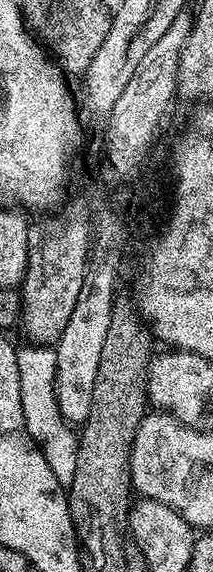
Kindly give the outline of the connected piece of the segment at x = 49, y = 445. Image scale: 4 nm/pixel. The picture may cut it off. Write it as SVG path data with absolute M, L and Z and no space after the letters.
M25 346L17 351L18 382L22 390L22 418L26 418L26 430L30 438L42 450L42 458L54 470L54 478L58 478L60 485L67 489L70 482L74 482L74 465L78 462L78 432L72 424L64 420L62 411L58 408L58 398L55 394L55 370L58 369L56 349L52 346Z

